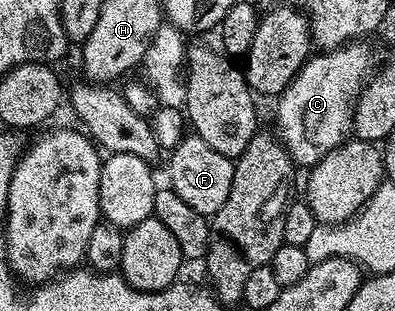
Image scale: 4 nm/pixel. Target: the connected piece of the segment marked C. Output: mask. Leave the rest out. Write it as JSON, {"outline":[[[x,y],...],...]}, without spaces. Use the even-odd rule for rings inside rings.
{"outline":[[[352,41],[342,47],[312,54],[295,80],[278,96],[279,108],[275,111],[275,119],[279,122],[277,134],[300,168],[314,167],[352,134],[353,104],[373,71],[371,51],[365,44]]]}

